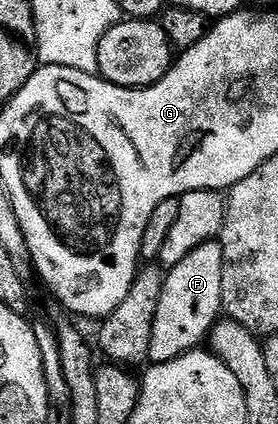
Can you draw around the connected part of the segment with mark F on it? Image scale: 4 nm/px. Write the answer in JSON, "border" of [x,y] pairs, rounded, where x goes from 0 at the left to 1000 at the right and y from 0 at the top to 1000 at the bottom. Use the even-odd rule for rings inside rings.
{"border":[[[763,568],[694,587],[665,616],[597,642],[579,710],[565,717],[565,757],[550,757],[550,804],[536,840],[547,858],[604,856],[669,828],[705,825],[748,797],[802,733],[802,592]]]}

